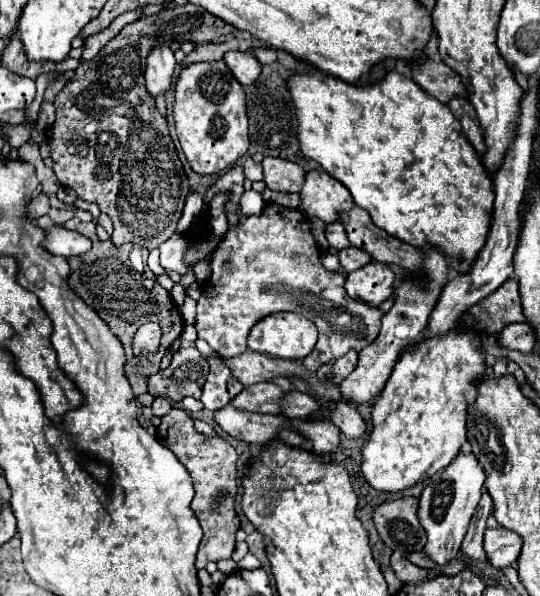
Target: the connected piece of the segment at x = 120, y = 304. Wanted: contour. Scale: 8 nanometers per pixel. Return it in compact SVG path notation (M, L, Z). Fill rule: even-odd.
M75 218L75 220L65 222L63 226L67 226L69 230L75 230L75 232L87 236L93 242L93 248L87 254L69 258L69 266L71 266L69 282L71 282L71 288L99 316L103 316L103 322L107 322L109 330L121 340L121 344L125 348L125 356L127 356L127 360L125 360L125 372L127 372L127 378L131 382L133 394L135 396L145 394L147 392L145 378L149 376L149 372L143 370L145 356L141 356L141 358L135 358L133 356L133 352L131 352L131 338L133 338L133 334L137 332L137 328L141 324L145 324L145 322L157 322L161 326L161 330L163 330L163 342L161 342L159 352L155 352L155 356L157 356L157 360L161 360L163 354L165 354L165 350L171 346L171 342L175 338L179 338L181 332L183 332L183 318L179 314L179 308L171 302L169 292L155 282L155 274L149 268L145 268L145 272L139 274L131 266L131 262L129 262L129 250L133 248L131 244L115 246L111 240L101 242L97 238L97 234L95 234L95 224L93 222L79 222ZM175 324L177 324L177 328L173 328ZM125 332L127 332L127 336L131 334L129 340L125 340Z

